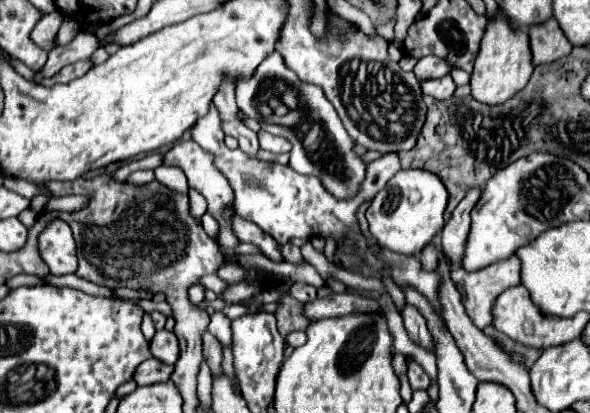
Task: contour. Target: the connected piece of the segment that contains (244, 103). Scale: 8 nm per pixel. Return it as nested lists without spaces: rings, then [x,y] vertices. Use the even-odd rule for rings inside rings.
[[[279,52],[269,54],[269,56],[259,64],[259,68],[257,68],[257,72],[255,72],[253,78],[249,78],[249,80],[239,80],[239,82],[235,84],[235,92],[237,92],[237,106],[239,106],[239,110],[241,110],[245,116],[255,118],[255,120],[261,124],[263,130],[267,130],[267,132],[271,132],[271,134],[275,134],[275,136],[283,136],[283,138],[287,138],[287,140],[293,144],[293,148],[291,148],[291,158],[289,158],[289,166],[291,166],[293,170],[297,170],[299,174],[313,174],[313,176],[321,178],[323,186],[325,186],[333,196],[337,196],[337,198],[351,198],[351,196],[357,192],[361,180],[365,178],[365,162],[361,162],[361,158],[353,154],[353,150],[351,150],[351,148],[353,148],[353,140],[351,140],[349,134],[345,132],[341,118],[337,116],[337,112],[335,112],[335,108],[331,106],[331,102],[325,98],[323,90],[321,90],[319,86],[301,82],[301,80],[295,76],[295,72],[291,72],[291,70],[283,64],[283,58],[281,58]],[[267,80],[269,80],[269,82],[273,82],[273,80],[283,80],[283,82],[287,82],[291,88],[297,90],[297,102],[299,102],[299,106],[301,106],[305,118],[307,118],[311,124],[315,124],[317,130],[319,130],[319,134],[315,134],[315,138],[307,138],[307,136],[311,136],[311,134],[305,134],[305,138],[303,138],[303,136],[299,136],[297,128],[287,128],[287,126],[271,124],[271,122],[263,120],[263,116],[259,114],[259,108],[257,108],[257,100],[255,100],[255,98],[257,98],[257,94],[259,94],[259,90],[261,90],[261,82],[267,82]]]

